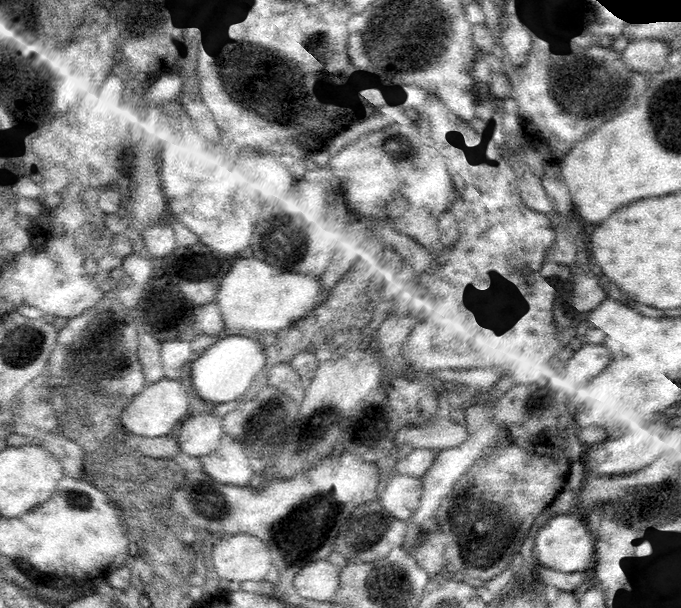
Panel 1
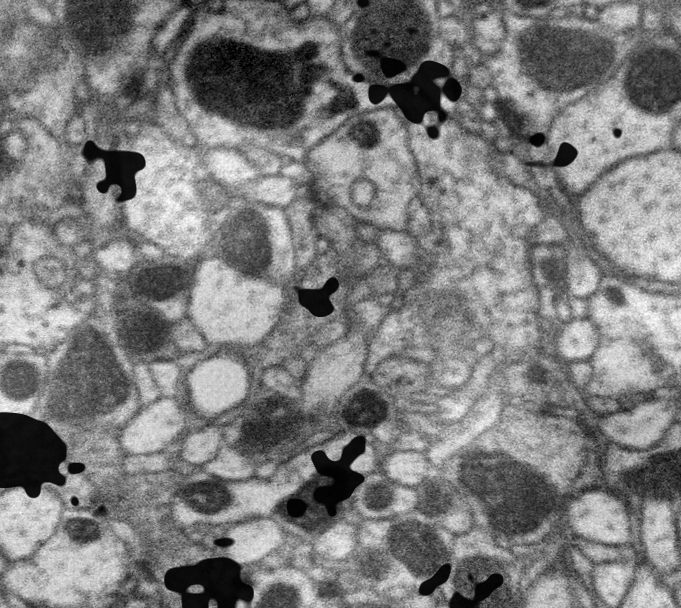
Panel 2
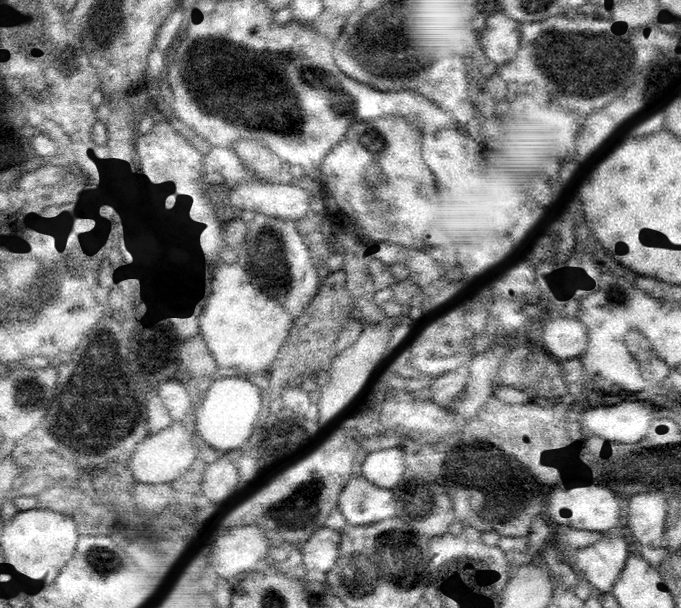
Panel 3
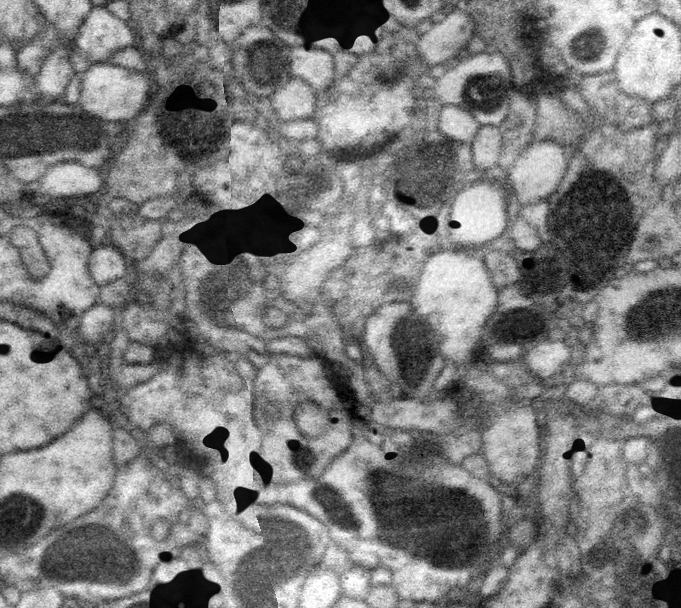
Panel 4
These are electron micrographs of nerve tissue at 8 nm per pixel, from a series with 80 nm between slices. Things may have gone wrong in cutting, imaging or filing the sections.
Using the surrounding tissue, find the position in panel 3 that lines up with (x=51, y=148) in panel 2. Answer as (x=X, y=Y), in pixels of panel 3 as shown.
(x=74, y=145)

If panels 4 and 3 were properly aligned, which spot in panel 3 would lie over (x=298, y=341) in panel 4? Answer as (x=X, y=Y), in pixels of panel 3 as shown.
(x=391, y=263)

